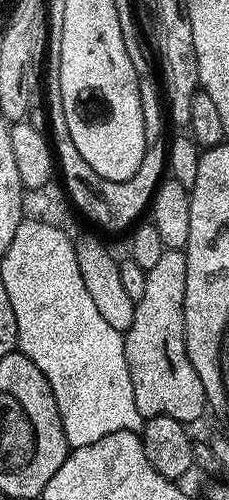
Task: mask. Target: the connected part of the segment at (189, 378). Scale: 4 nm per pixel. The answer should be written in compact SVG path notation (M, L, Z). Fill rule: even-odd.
M166 249L164 255L151 269L146 270L144 283L144 299L134 306L132 327L125 331L124 355L128 359L128 375L132 379L132 395L136 399L136 411L145 419L148 417L171 417L183 423L198 421L202 412L207 412L204 383L192 371L192 363L188 363L188 351L184 347L184 295L188 279L188 263L186 254L180 249Z

